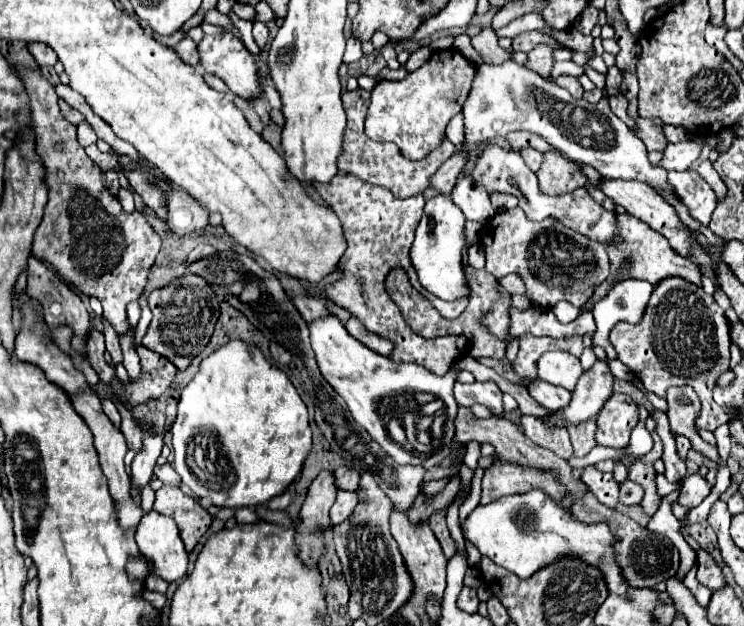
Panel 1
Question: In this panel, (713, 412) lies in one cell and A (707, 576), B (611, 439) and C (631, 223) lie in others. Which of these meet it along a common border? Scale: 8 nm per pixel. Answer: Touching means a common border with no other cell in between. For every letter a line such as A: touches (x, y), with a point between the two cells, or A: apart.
A: apart
B: apart
C: touches (681, 277)

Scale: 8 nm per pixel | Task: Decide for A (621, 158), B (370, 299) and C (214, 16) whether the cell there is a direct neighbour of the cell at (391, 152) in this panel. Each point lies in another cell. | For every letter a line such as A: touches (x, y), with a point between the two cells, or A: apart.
A: touches (440, 167)
B: touches (383, 187)
C: apart

